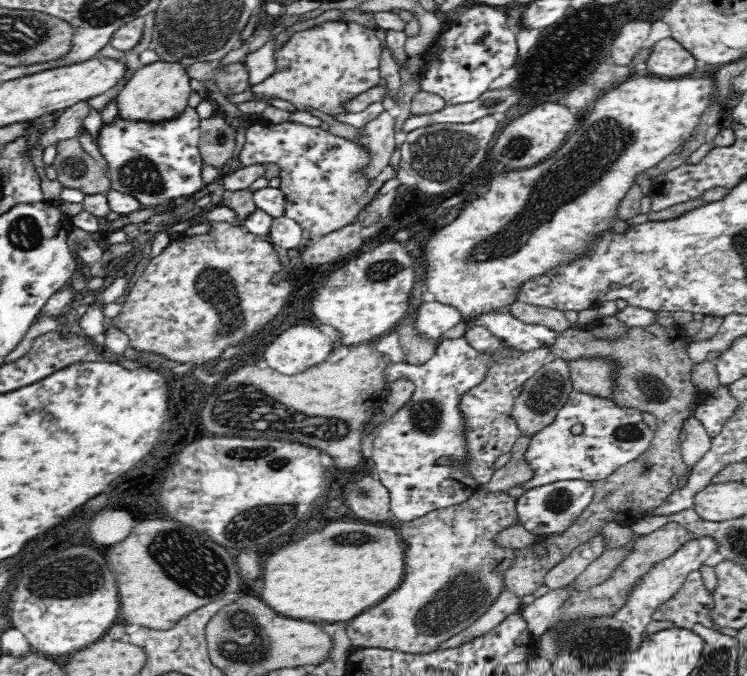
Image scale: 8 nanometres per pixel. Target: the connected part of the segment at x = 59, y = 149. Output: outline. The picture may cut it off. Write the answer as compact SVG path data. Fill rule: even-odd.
M78 137L61 140L56 145L53 166L57 180L66 188L78 188L85 195L99 194L111 189L105 168L80 145Z

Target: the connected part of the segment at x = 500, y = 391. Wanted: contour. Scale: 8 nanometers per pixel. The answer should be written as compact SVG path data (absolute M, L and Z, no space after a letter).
M472 326L468 330L464 331L464 337L467 338L467 342L474 348L482 353L488 353L490 355L490 366L488 366L488 372L486 372L486 378L484 382L480 382L478 386L470 388L462 398L460 398L460 411L464 415L464 421L466 421L466 441L468 441L468 473L472 473L472 477L476 478L478 486L480 484L486 484L490 482L494 474L494 462L498 456L506 454L512 450L514 442L521 436L520 429L512 416L512 409L515 403L514 389L518 386L522 386L523 382L526 382L532 374L539 372L542 366L552 362L556 356L548 347L536 348L536 350L530 350L530 352L522 352L520 354L517 350L510 351L506 347L506 343L502 343L500 338L493 336L487 328L483 326Z

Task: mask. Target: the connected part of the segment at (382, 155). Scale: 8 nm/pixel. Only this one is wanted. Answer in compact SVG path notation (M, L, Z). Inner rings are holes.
M384 109L375 119L360 129L358 143L370 151L372 162L364 168L364 175L373 180L385 166L390 164L390 156L396 148L394 143L394 122L396 111Z

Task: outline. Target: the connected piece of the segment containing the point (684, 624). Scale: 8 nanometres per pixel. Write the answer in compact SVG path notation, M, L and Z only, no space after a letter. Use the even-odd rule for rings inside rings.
M694 570L686 576L682 588L662 606L658 606L651 617L652 620L671 620L680 628L692 629L695 624L701 624L712 630L731 633L714 625L710 617L712 608L713 595L704 587L700 571Z

